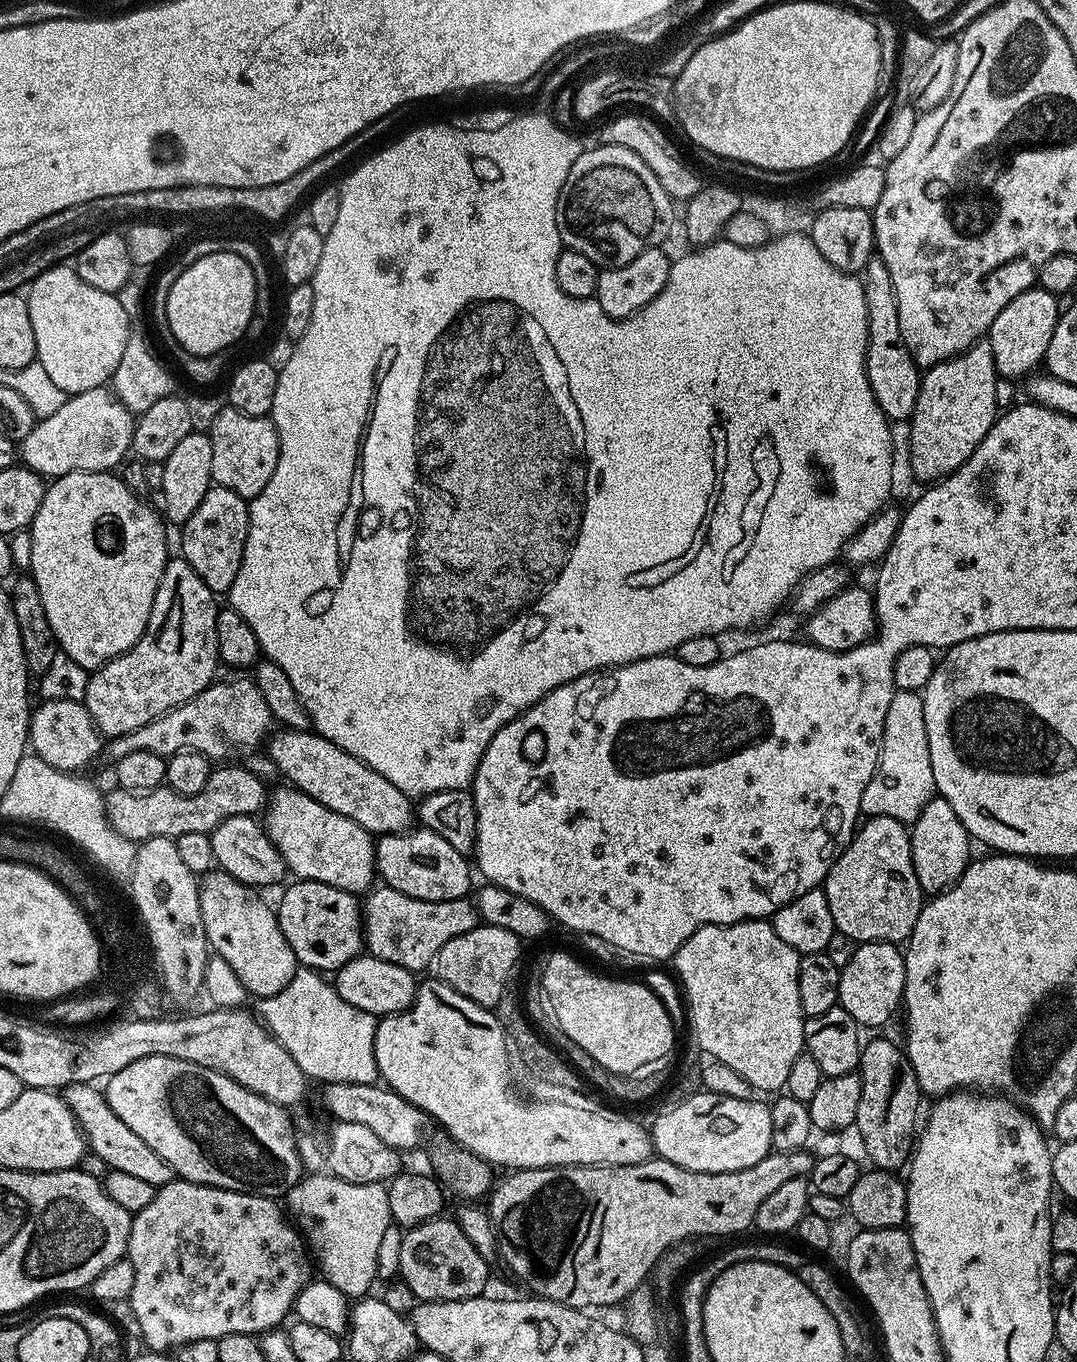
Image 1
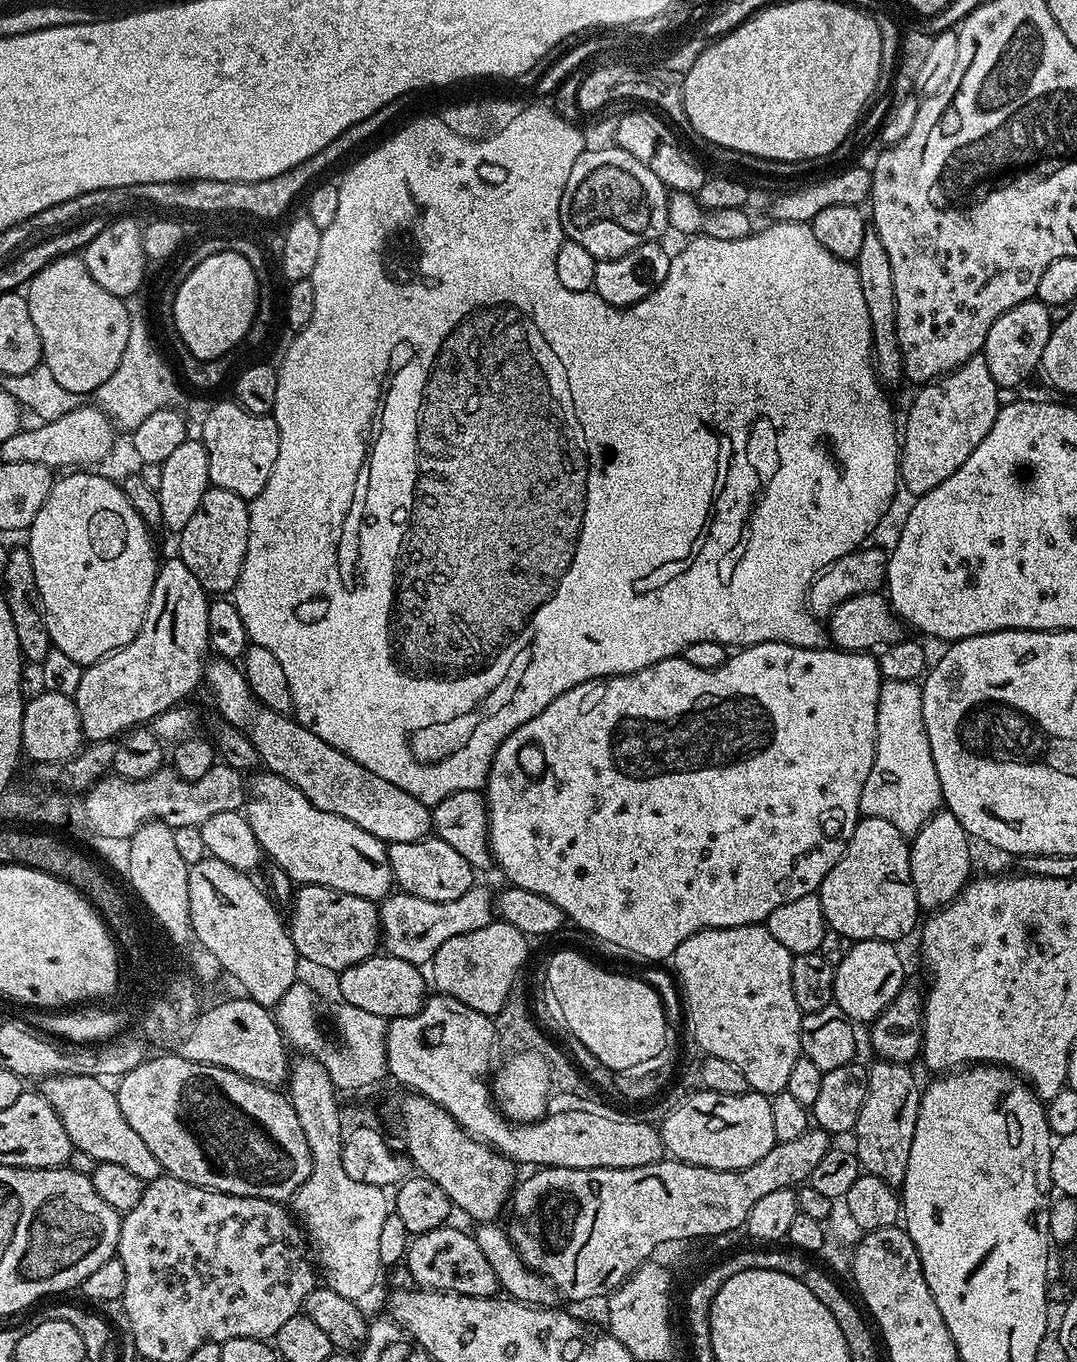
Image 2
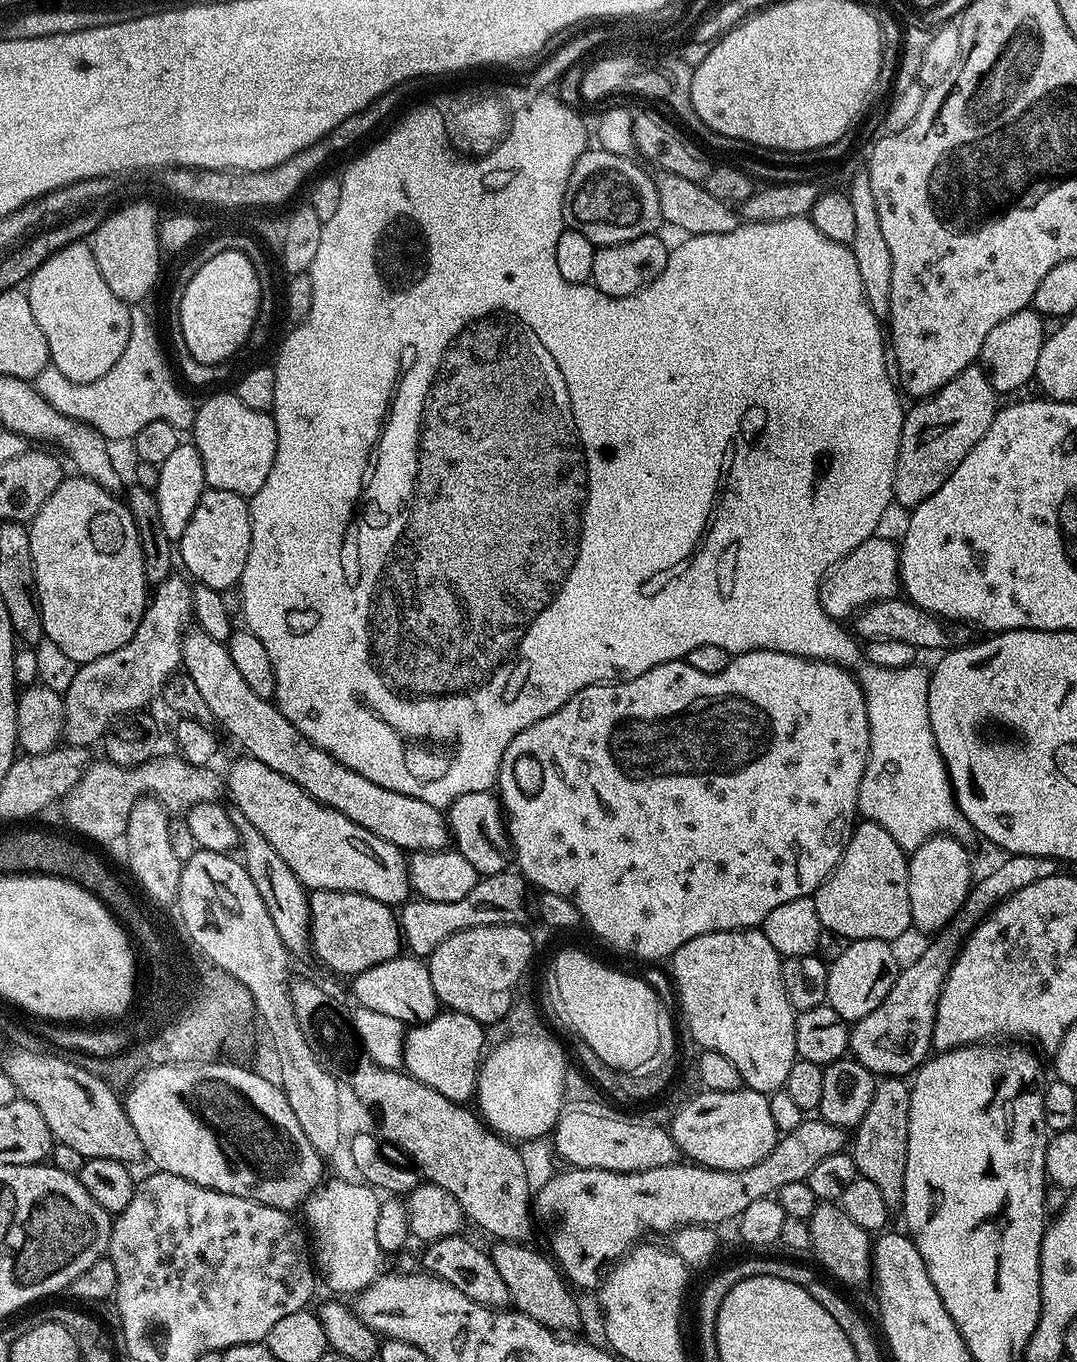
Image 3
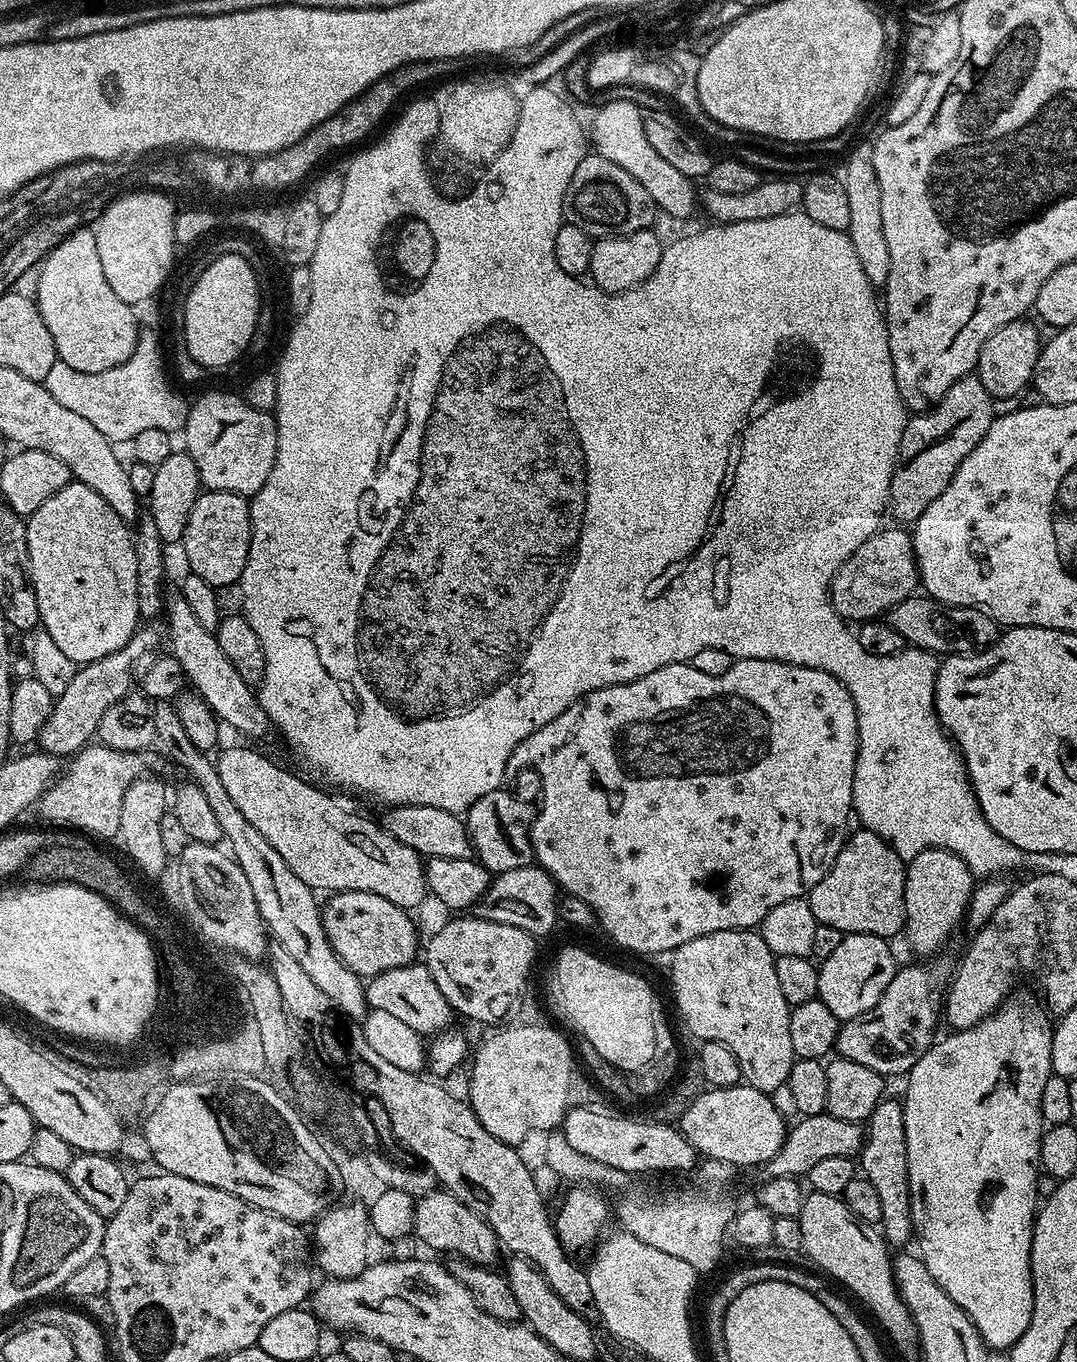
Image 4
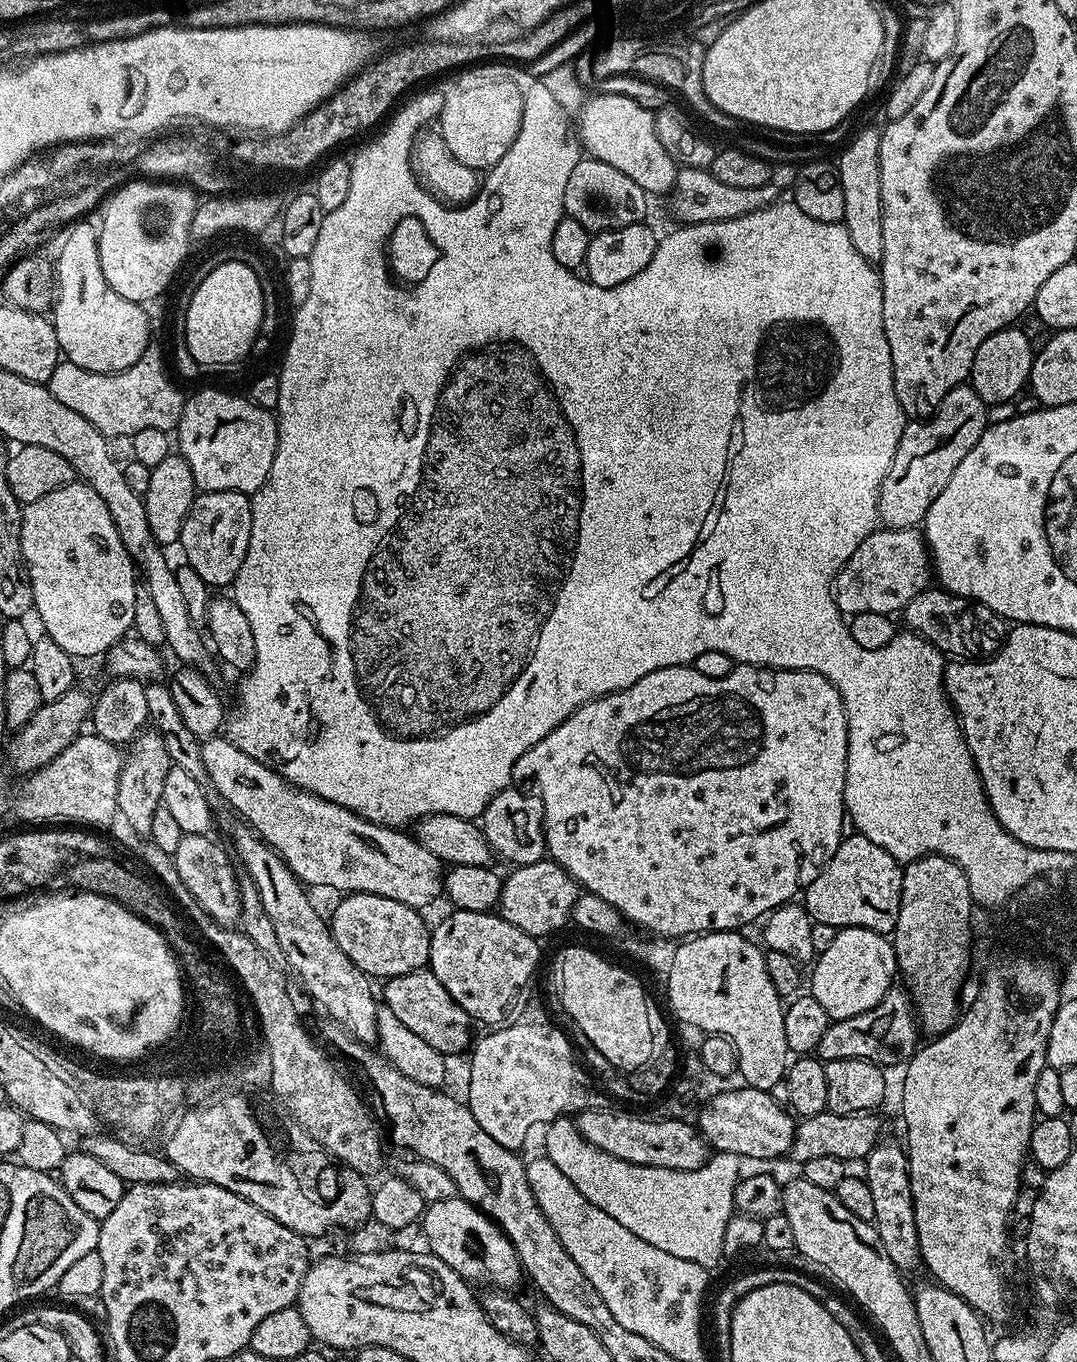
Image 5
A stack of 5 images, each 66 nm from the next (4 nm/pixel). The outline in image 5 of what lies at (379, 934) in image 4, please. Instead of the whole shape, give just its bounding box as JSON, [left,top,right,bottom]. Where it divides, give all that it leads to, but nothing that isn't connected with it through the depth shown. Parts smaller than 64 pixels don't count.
[330,892,432,981]

